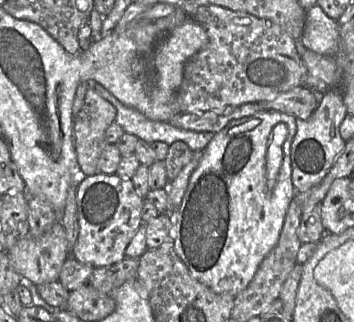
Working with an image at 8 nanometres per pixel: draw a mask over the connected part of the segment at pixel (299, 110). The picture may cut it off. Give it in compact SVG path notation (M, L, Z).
M296 87L283 92L264 104L267 111L290 114L302 120L310 118L319 105L317 94L307 87Z

